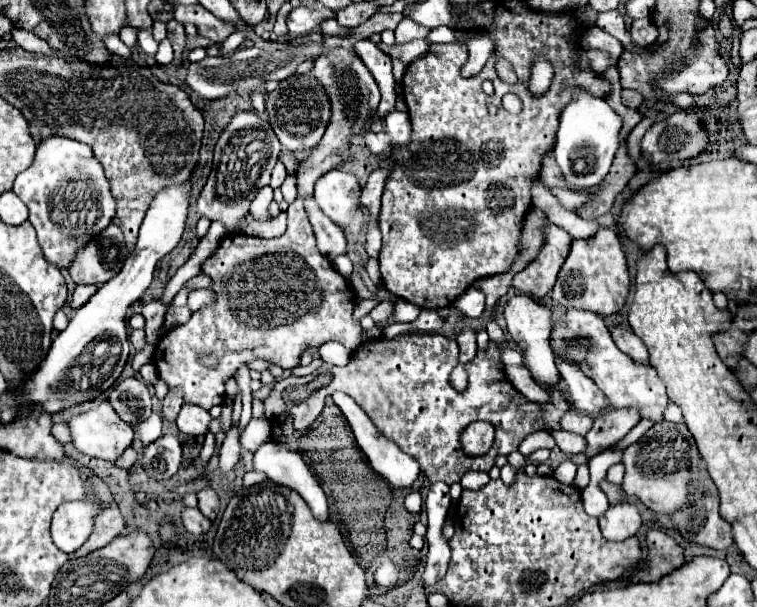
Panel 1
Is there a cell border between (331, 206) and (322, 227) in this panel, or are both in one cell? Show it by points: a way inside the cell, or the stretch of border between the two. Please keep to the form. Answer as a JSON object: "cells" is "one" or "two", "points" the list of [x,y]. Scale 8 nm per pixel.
{"cells":"two","points":[[314,197],[315,203],[318,203],[320,210],[327,216],[327,219],[330,219],[331,223],[339,226],[342,232]]}

